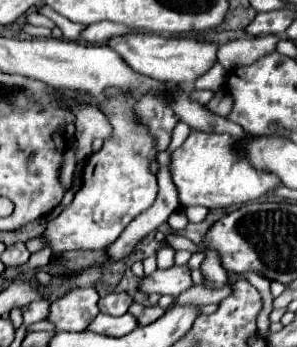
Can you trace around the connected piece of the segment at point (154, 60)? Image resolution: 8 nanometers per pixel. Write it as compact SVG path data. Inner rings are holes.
M121 35L107 43L127 61L131 69L165 83L193 83L217 63L217 45L193 37L161 37L161 35Z

